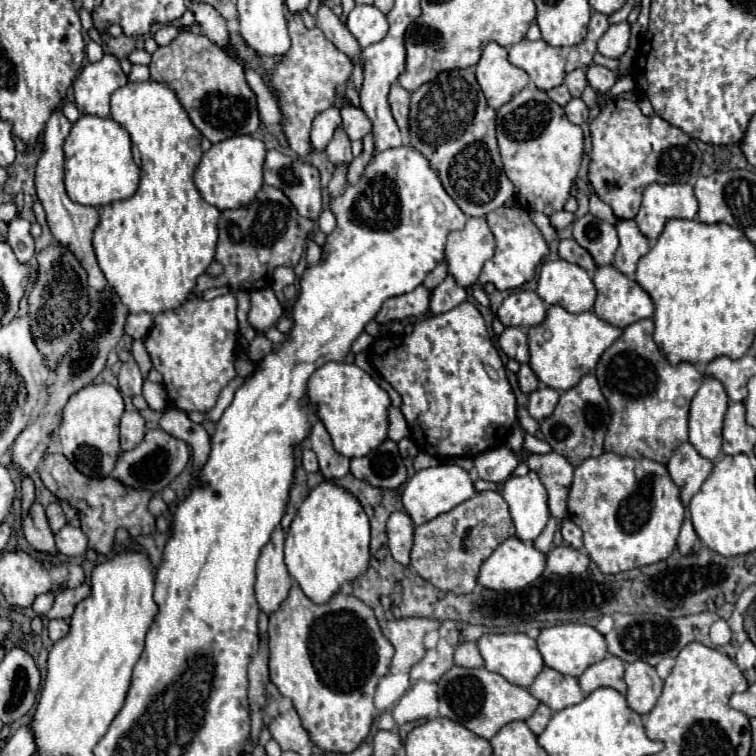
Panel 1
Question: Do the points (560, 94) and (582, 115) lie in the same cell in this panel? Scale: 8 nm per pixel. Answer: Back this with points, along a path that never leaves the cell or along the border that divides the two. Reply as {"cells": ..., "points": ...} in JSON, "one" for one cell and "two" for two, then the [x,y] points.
{"cells":"two","points":[[564,108],[568,104],[568,101],[570,101],[570,99],[573,98]]}

